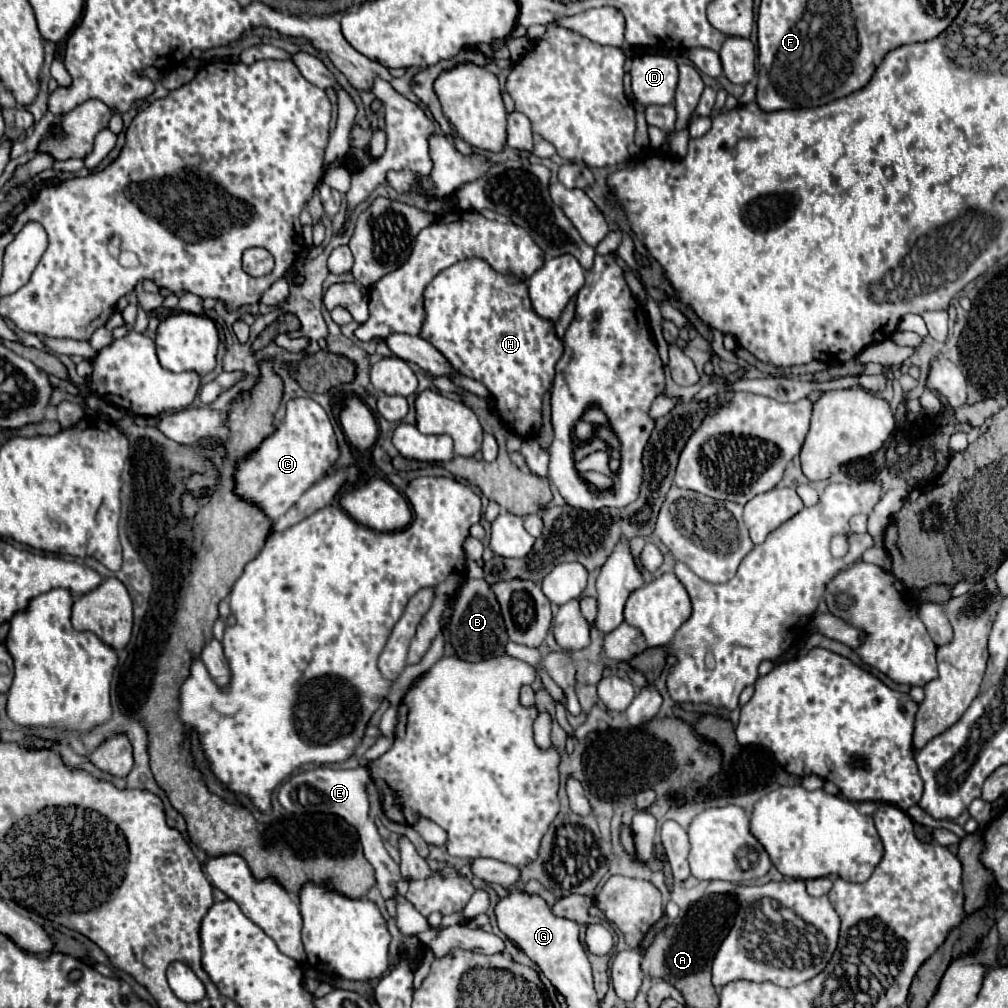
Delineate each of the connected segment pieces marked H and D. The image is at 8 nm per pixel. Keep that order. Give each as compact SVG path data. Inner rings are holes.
M464 259L444 269L428 283L424 289L424 311L426 319L420 337L434 345L456 373L480 381L488 389L492 407L510 433L522 439L534 437L536 429L542 425L542 399L554 381L554 367L564 353L564 345L562 339L556 337L554 323L542 319L532 309L526 279L498 273L484 259Z
M644 55L632 59L632 93L642 105L672 105L678 65L672 57Z

